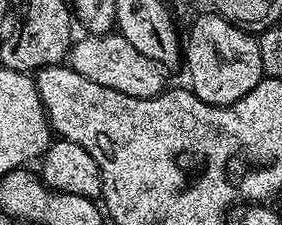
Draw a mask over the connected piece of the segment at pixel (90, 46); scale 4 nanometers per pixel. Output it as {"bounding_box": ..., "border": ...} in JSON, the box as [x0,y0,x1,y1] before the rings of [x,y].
{"bounding_box":[68,33,165,99],"border":[[[117,33],[108,35],[84,35],[73,42],[68,56],[69,66],[90,81],[96,81],[105,88],[116,89],[141,99],[153,99],[165,88],[163,68],[151,58],[144,56],[129,44],[128,39]]]}

